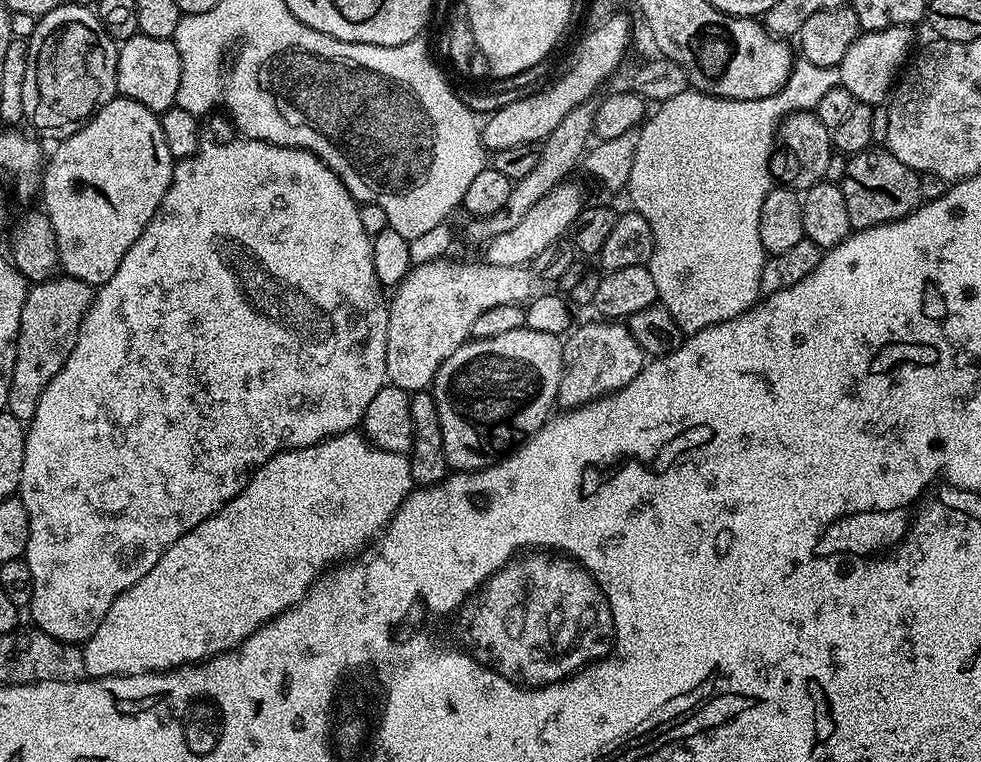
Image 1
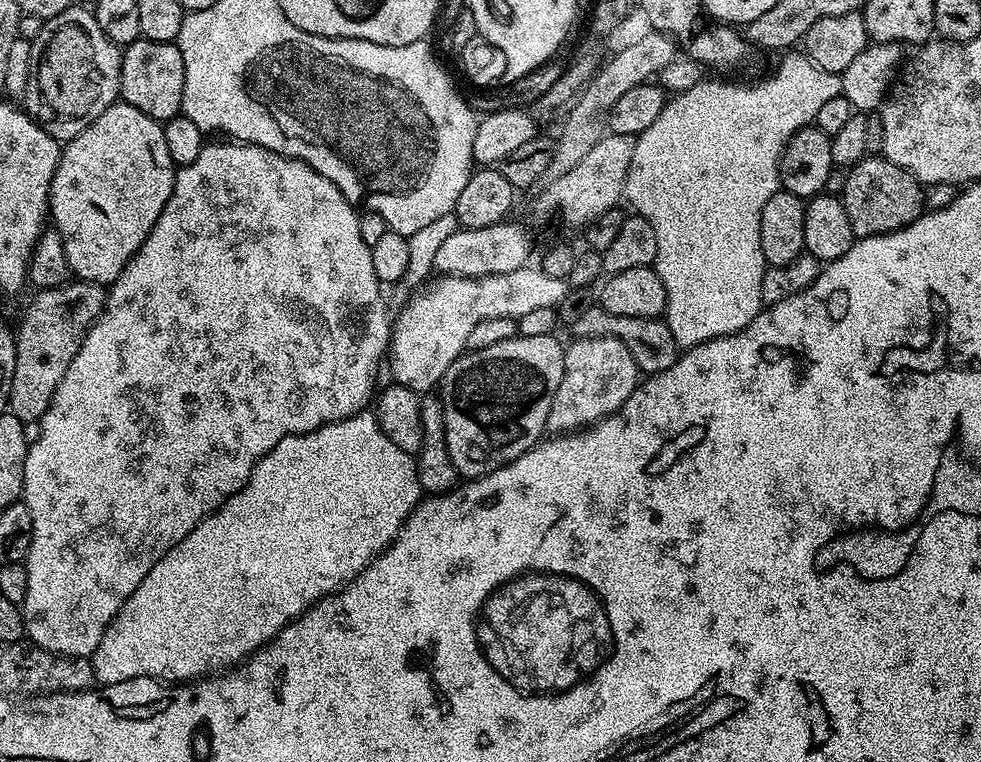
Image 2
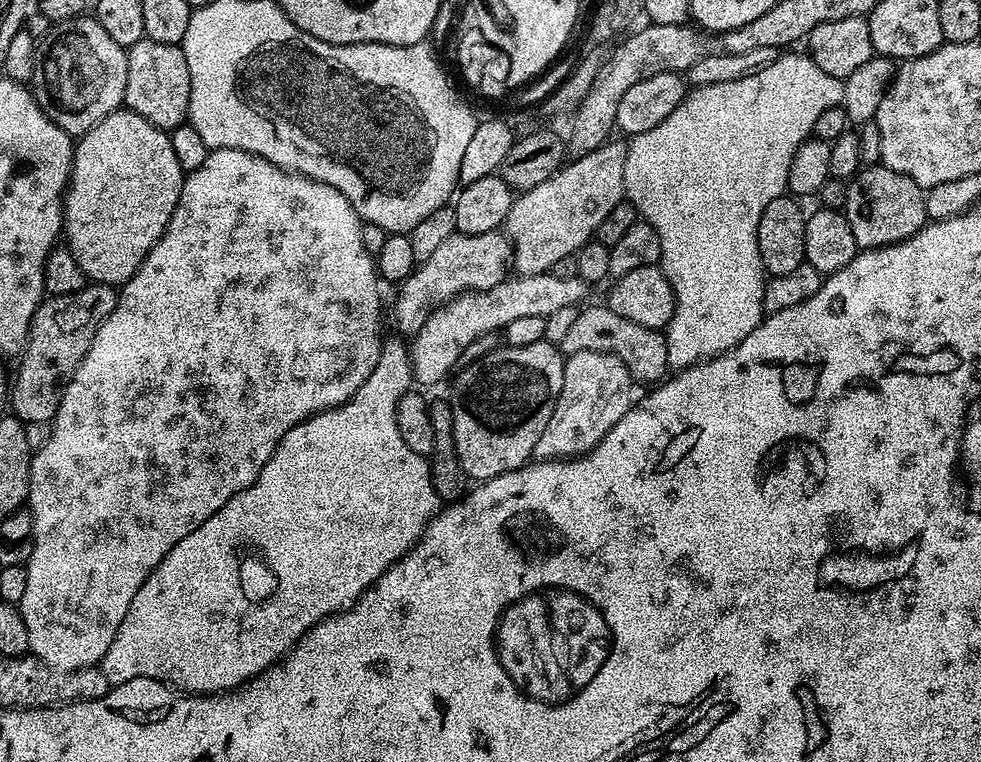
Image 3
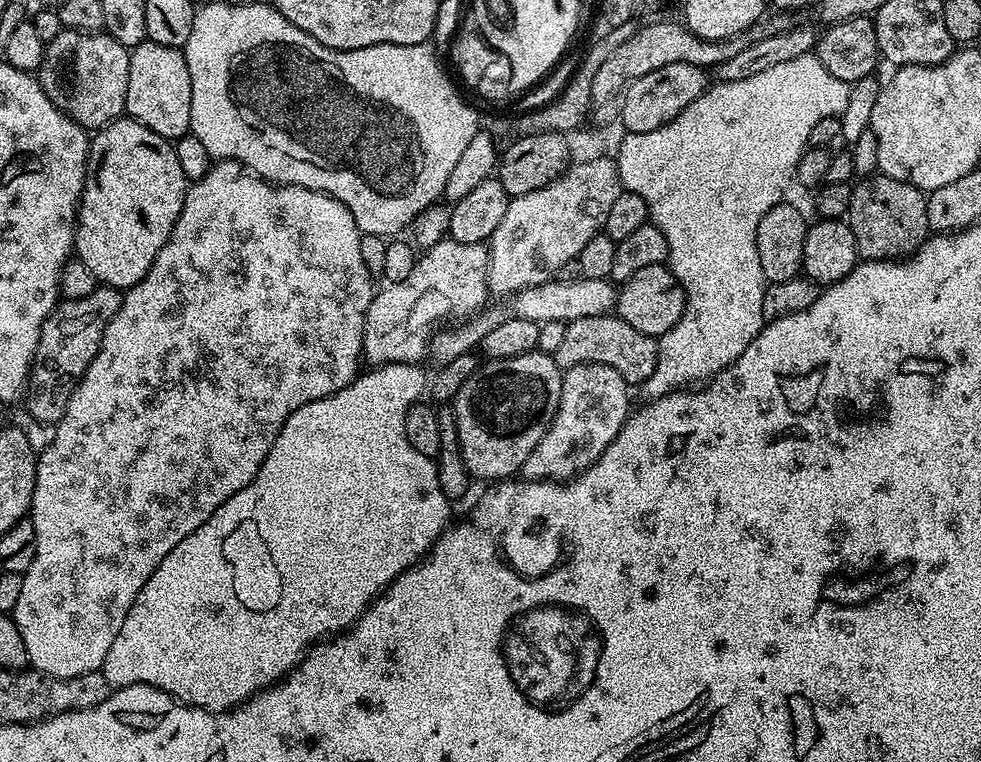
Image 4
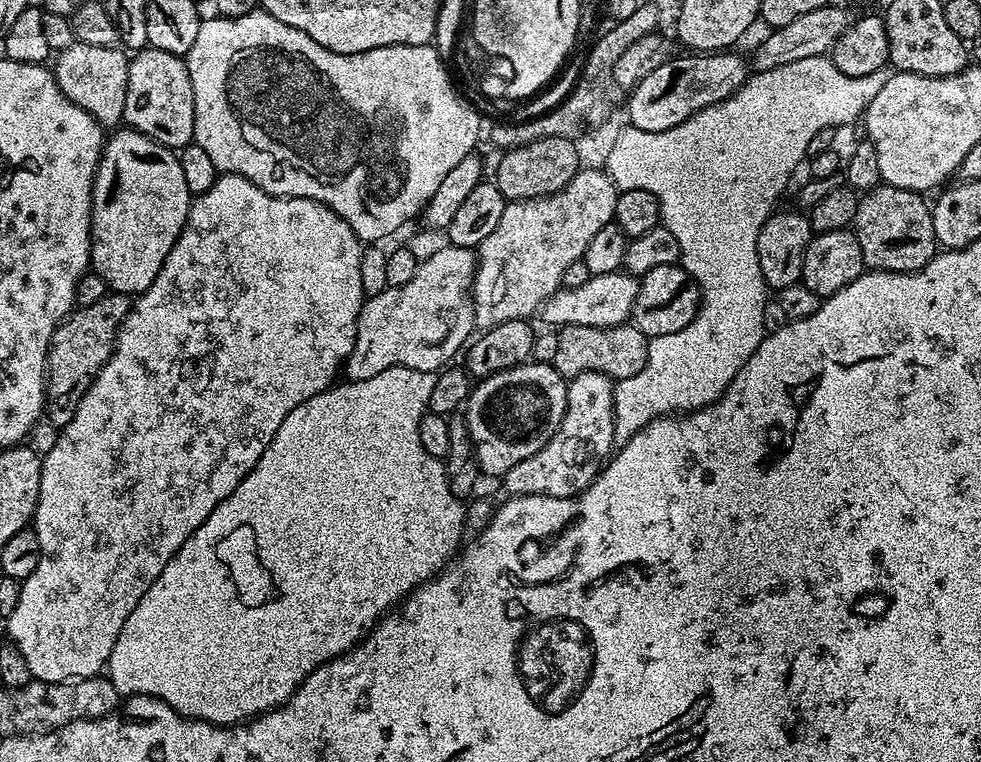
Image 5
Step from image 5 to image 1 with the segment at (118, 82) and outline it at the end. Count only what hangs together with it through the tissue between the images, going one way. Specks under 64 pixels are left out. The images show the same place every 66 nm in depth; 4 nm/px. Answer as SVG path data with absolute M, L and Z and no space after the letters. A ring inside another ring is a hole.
M62 2L50 14L39 17L32 36L27 37L28 65L26 82L22 82L22 110L24 120L32 123L41 137L49 136L52 142L64 140L74 135L92 118L102 106L115 100L118 95L116 87L116 53L117 41L111 40L96 17L91 7L83 8L80 4Z

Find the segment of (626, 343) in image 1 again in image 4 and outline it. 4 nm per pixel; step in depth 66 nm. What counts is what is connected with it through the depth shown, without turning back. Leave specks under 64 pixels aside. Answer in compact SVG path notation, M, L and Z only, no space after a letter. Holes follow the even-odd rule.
M579 364L563 369L562 394L552 424L542 434L542 442L534 446L530 458L520 467L519 475L526 480L571 478L585 472L614 442L630 415L630 385L614 370L614 366Z

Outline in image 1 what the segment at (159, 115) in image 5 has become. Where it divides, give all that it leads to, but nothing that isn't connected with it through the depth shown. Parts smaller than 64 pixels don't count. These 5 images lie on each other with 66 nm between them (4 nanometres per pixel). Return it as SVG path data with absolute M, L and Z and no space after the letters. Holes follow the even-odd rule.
M137 34L123 41L116 53L116 87L119 95L161 113L176 103L178 86L182 82L182 58L175 39L159 40Z

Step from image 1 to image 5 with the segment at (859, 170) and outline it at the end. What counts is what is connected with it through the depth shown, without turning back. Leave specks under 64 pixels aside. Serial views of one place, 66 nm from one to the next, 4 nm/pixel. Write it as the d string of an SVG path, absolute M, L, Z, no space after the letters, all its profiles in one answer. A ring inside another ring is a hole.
M883 182L860 196L854 231L865 265L877 272L921 272L938 251L929 201L921 193Z

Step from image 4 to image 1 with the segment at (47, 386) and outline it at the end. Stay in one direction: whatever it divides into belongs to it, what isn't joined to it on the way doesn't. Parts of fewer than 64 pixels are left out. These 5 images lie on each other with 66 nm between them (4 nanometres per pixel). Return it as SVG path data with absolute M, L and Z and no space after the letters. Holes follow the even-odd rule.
M63 274L29 287L28 297L22 306L14 374L8 391L7 411L12 412L14 418L25 422L34 418L42 390L46 390L54 374L62 370L66 358L70 358L70 350L74 350L74 342L78 342L80 327L92 304L93 295L93 285Z

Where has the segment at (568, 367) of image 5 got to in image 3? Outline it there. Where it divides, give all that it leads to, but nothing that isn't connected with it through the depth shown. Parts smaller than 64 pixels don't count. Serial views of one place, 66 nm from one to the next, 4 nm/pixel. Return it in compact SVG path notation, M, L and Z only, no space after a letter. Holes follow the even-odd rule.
M603 303L592 304L589 308L581 307L578 318L571 324L566 338L558 344L565 357L578 354L582 350L609 352L614 354L630 370L633 381L637 385L655 385L669 375L668 355L666 354L666 335L659 328L638 326L638 322L630 322L630 318L618 318L614 310Z

